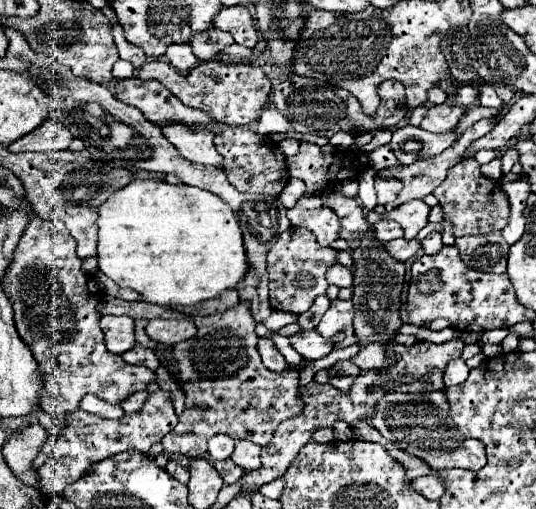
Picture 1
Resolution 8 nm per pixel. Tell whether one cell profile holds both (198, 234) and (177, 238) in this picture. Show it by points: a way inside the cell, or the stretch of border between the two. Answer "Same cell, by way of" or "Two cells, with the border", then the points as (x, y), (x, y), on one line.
Same cell, by way of (188, 238)

